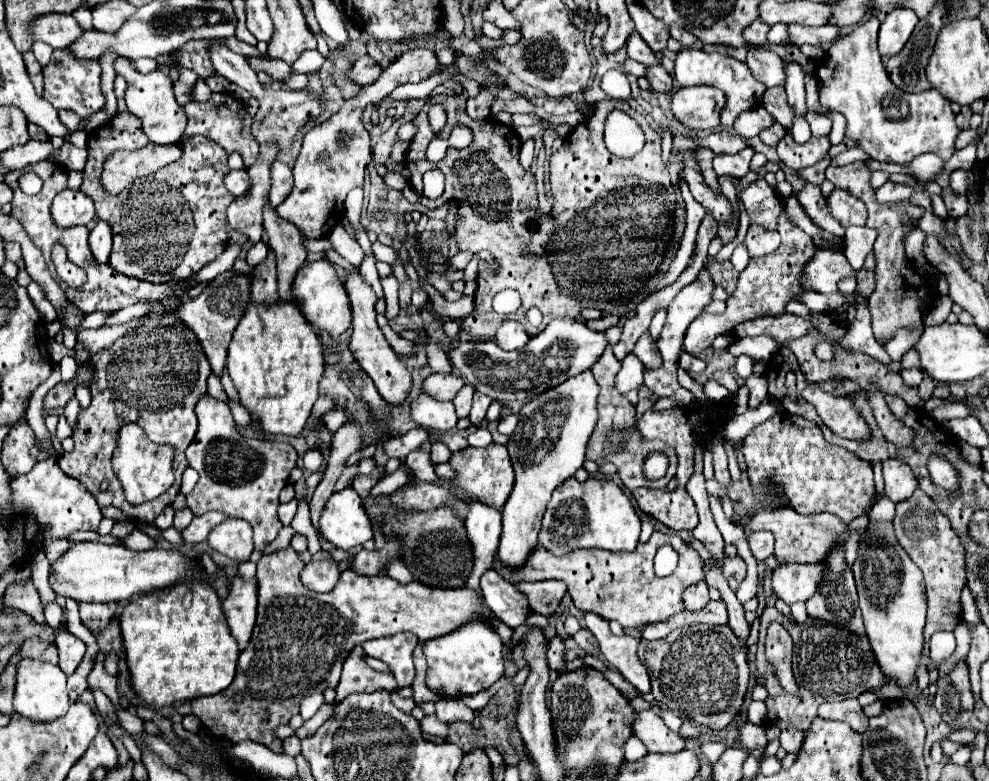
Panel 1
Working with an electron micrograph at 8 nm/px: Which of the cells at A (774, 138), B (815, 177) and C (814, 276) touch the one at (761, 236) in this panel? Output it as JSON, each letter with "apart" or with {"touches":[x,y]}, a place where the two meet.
{"A":"apart","B":"apart","C":"apart"}

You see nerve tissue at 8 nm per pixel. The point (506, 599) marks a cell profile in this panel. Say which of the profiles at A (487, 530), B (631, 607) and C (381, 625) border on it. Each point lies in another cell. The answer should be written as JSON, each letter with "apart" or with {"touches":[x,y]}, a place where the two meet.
{"A":{"touches":[479,581]},"B":{"touches":[503,577]},"C":{"touches":[494,614]}}

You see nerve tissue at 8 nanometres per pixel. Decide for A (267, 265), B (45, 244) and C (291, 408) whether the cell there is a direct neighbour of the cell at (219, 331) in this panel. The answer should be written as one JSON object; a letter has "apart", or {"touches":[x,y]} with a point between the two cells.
{"A":{"touches":[250,287]},"B":{"touches":[195,335]},"C":{"touches":[232,334]}}

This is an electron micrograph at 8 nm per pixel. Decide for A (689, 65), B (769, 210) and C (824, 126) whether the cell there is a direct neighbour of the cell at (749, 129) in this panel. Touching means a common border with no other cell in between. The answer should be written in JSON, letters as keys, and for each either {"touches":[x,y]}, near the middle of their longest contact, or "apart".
{"A":{"touches":[742,112]},"B":"apart","C":"apart"}

